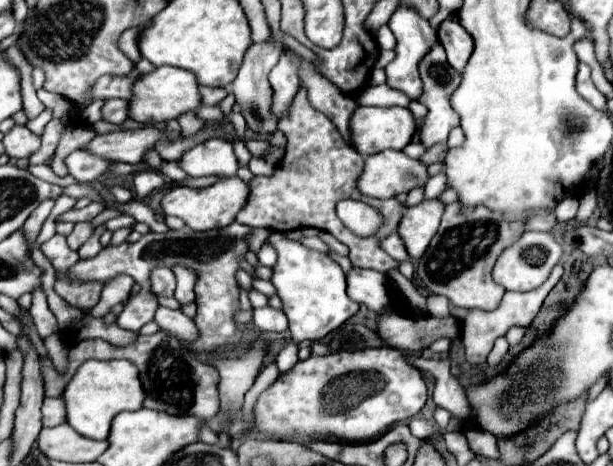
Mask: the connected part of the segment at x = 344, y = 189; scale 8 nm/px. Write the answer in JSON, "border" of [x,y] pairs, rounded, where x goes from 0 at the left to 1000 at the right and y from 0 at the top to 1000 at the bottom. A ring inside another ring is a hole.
{"border":[[[489,185],[478,215],[475,245],[460,253],[452,275],[468,296],[465,335],[458,352],[452,352],[442,378],[423,378],[419,395],[406,395],[403,438],[393,446],[383,472],[390,481],[403,481],[413,489],[436,489],[449,498],[471,498],[498,485],[520,489],[543,502],[553,519],[569,528],[569,558],[576,562],[576,571],[605,575],[625,588],[644,579],[651,562],[622,532],[622,515],[648,494],[661,438],[651,433],[648,425],[595,429],[628,464],[628,485],[615,498],[612,511],[586,511],[556,481],[546,455],[550,433],[563,425],[576,425],[576,429],[595,425],[592,416],[586,416],[586,408],[579,408],[579,373],[586,373],[586,365],[592,361],[592,335],[586,335],[586,326],[556,296],[553,279],[530,245],[517,240],[504,223],[496,185]]]}

